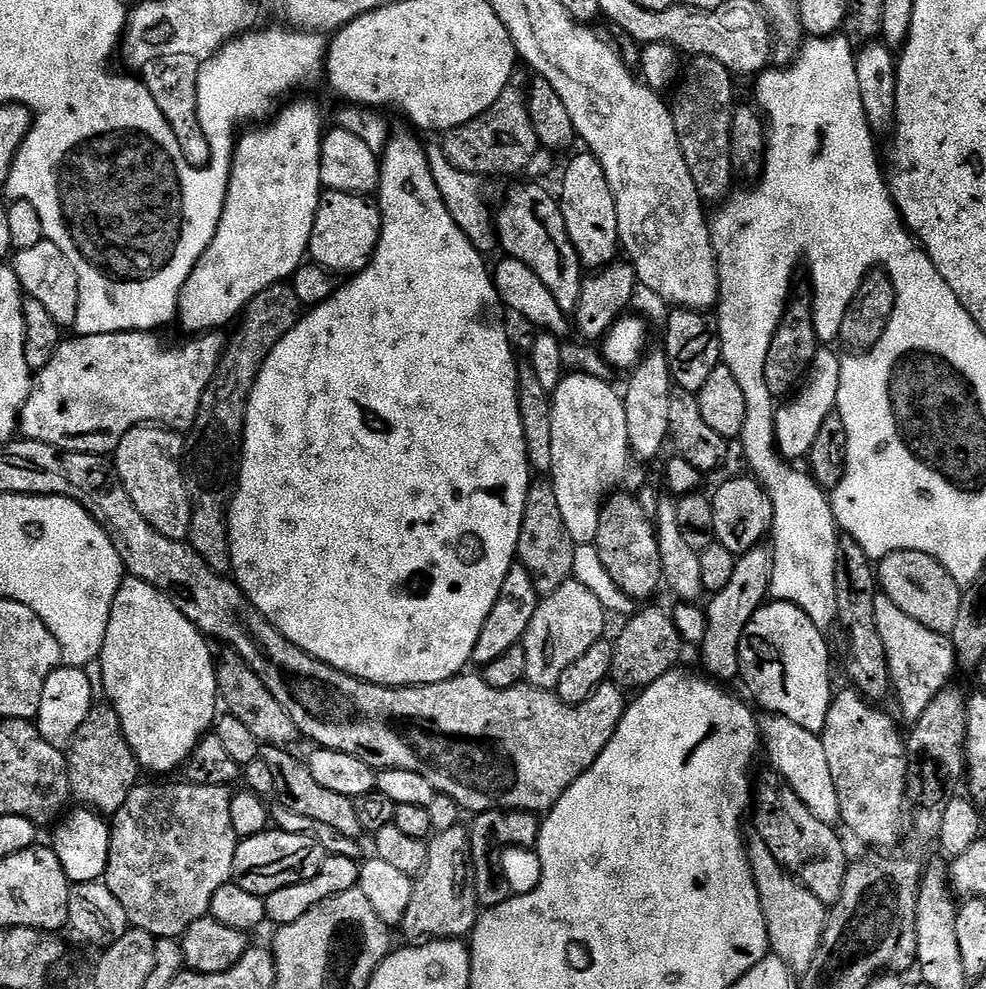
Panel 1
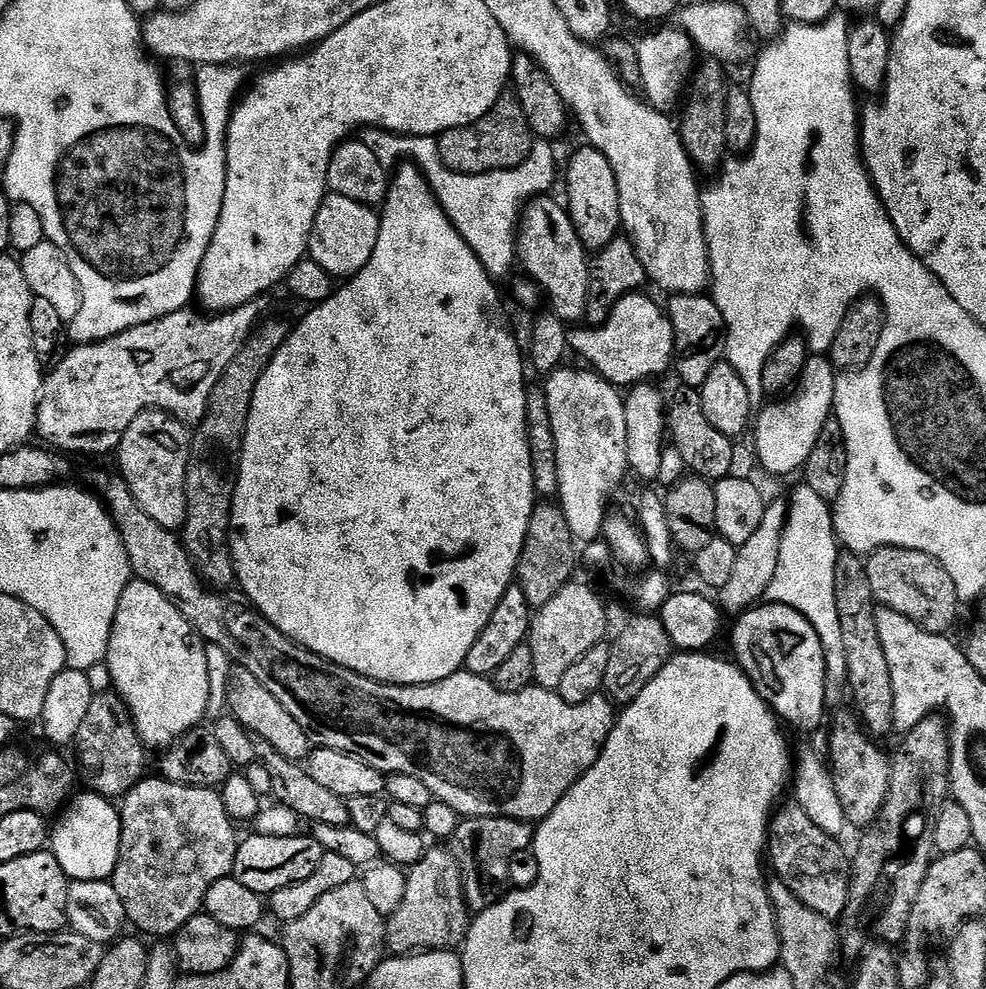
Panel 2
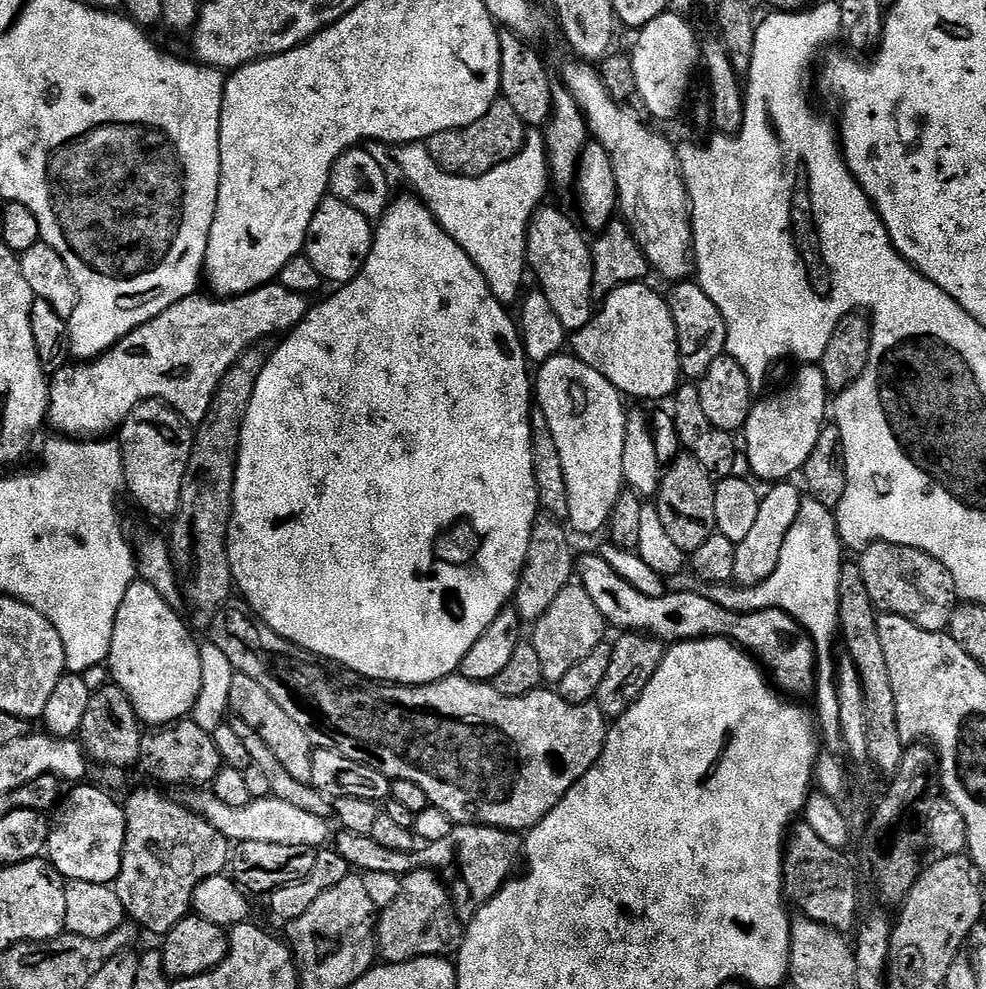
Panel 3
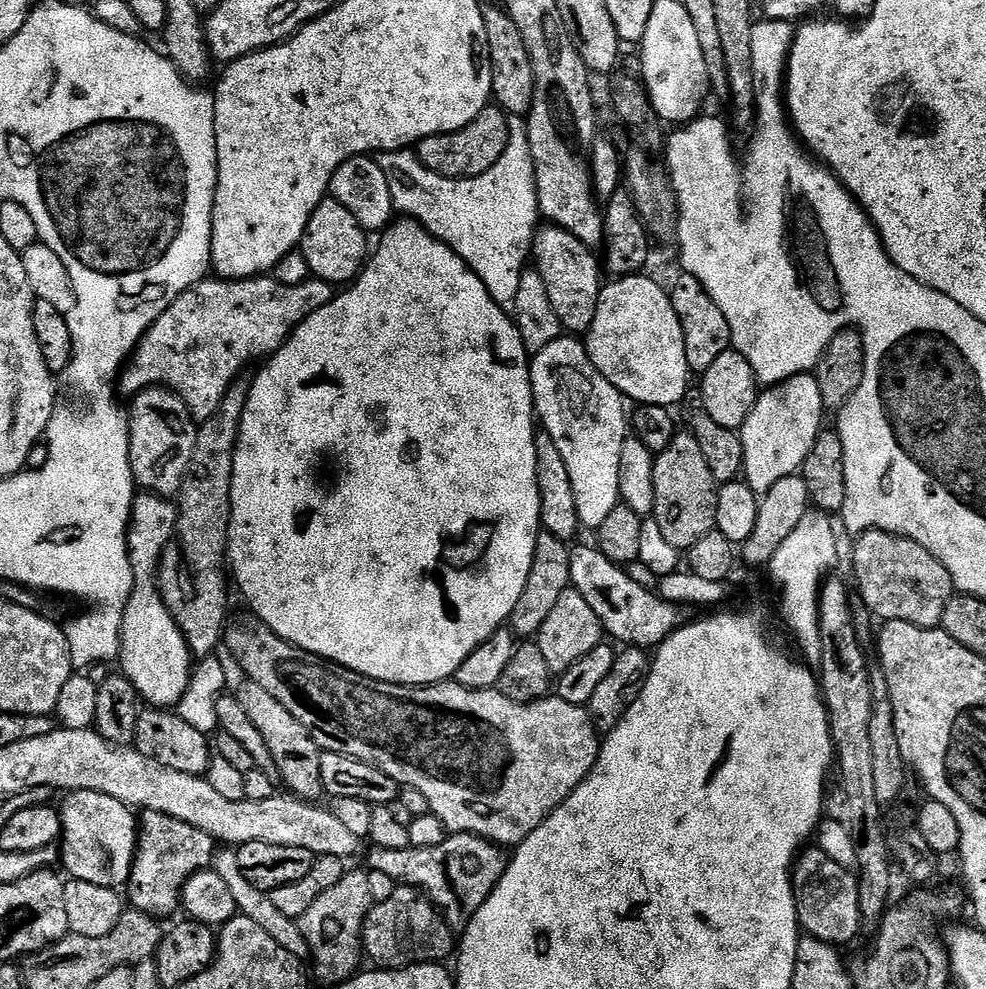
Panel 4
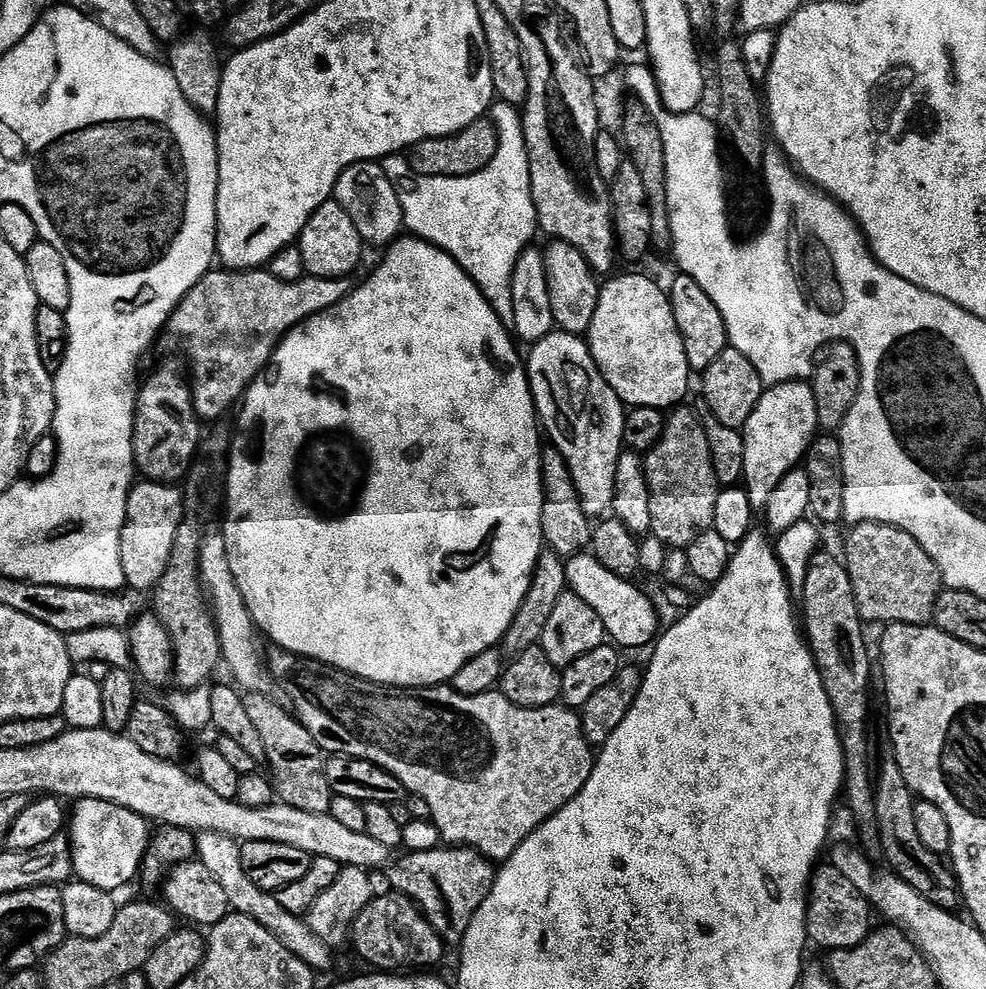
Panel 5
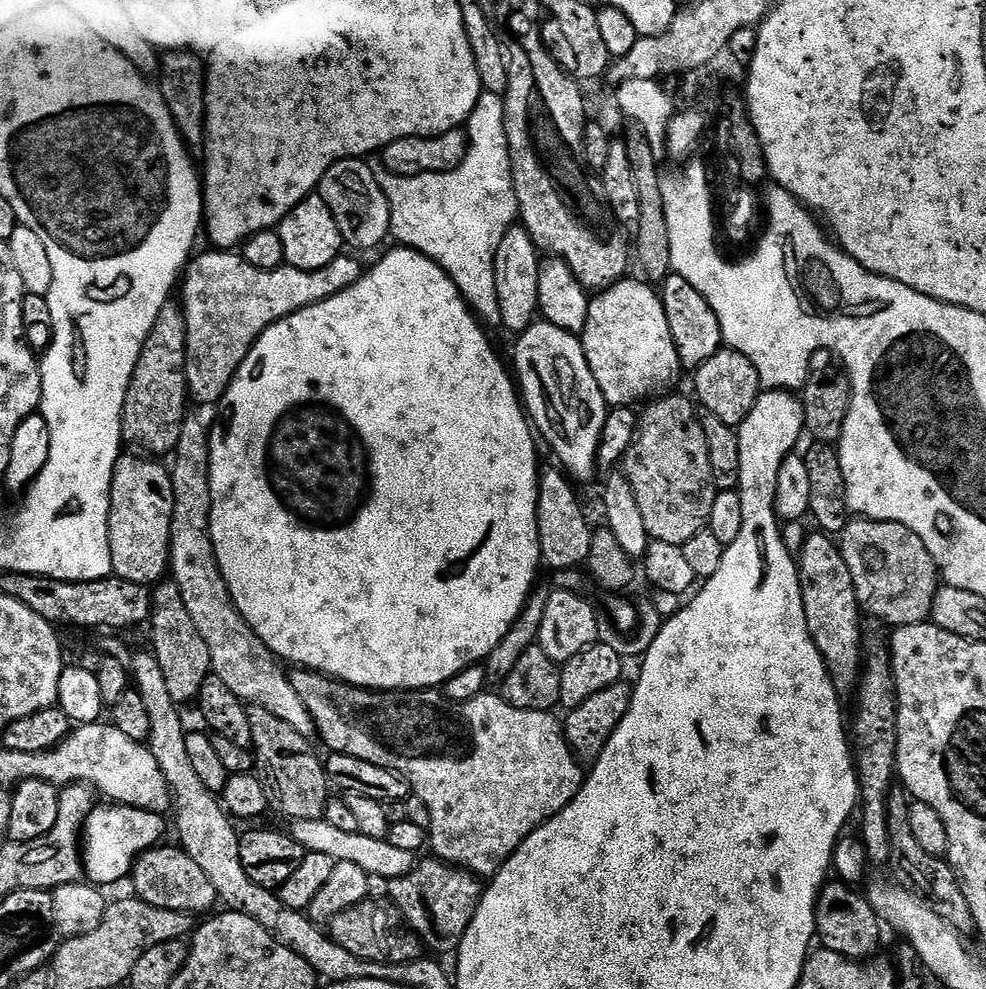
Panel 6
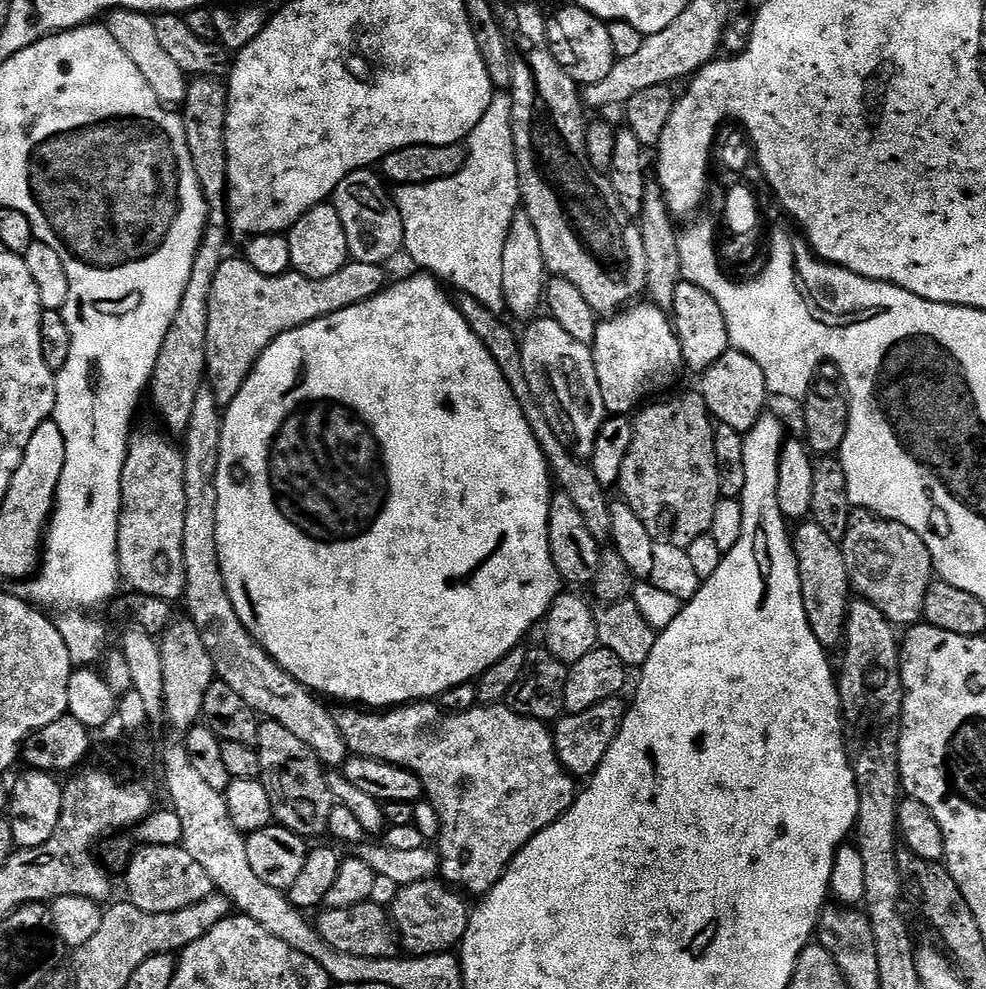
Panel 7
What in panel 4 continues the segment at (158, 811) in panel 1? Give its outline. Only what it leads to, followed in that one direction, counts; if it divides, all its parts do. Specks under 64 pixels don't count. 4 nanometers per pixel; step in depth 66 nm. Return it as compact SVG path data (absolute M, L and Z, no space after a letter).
M145 811L139 817L138 825L132 872L126 883L127 903L147 916L172 916L181 911L184 883L194 874L213 867L217 841L210 834L198 830L198 826L190 826L190 822L182 822L161 812Z

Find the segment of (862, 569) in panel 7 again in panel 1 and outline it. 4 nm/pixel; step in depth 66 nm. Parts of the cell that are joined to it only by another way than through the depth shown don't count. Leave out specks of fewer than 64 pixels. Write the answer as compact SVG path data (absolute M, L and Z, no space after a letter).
M918 550L890 552L878 561L878 588L883 595L889 596L904 614L910 614L914 622L922 622L926 630L951 637L958 622L958 610L962 606L964 592L952 575L930 554Z

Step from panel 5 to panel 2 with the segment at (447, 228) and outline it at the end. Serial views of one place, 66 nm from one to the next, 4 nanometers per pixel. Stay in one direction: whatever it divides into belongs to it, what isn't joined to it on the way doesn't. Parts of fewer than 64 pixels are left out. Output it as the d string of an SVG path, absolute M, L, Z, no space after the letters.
M366 128L362 132L362 142L370 150L374 150L374 158L378 158L378 162L386 170L395 169L405 162L411 162L420 169L420 172L424 175L425 182L431 186L432 192L436 196L436 201L442 206L446 218L450 218L450 222L458 230L458 234L462 234L466 246L470 246L470 250L474 250L478 262L482 262L482 266L488 271L489 276L493 278L508 276L512 272L512 267L517 267L516 234L524 205L529 200L551 193L553 191L551 189L552 183L558 180L558 172L556 176L556 152L552 149L555 147L549 141L542 139L537 139L533 143L530 154L524 159L523 164L507 168L506 170L474 174L473 176L451 172L446 167L440 157L439 139L436 138L425 142L420 138L405 138L395 132L386 132L382 128Z

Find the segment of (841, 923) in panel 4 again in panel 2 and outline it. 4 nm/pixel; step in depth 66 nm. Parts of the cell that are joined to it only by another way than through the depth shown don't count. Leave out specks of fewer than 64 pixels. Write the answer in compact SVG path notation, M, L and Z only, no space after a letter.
M788 802L783 806L777 807L775 809L774 815L770 821L770 835L768 837L768 846L766 849L767 859L770 861L770 868L772 868L776 873L774 873L775 879L783 882L784 885L788 887L802 901L806 906L810 906L810 910L814 910L818 914L822 914L827 920L836 922L841 919L846 911L846 902L848 901L848 887L852 881L852 869L850 867L850 856L849 853L844 853L844 848L840 845L841 841L837 837L826 834L826 830L818 830L818 826L814 826L814 822L810 822L810 817L806 815L806 810L802 810L795 802Z

